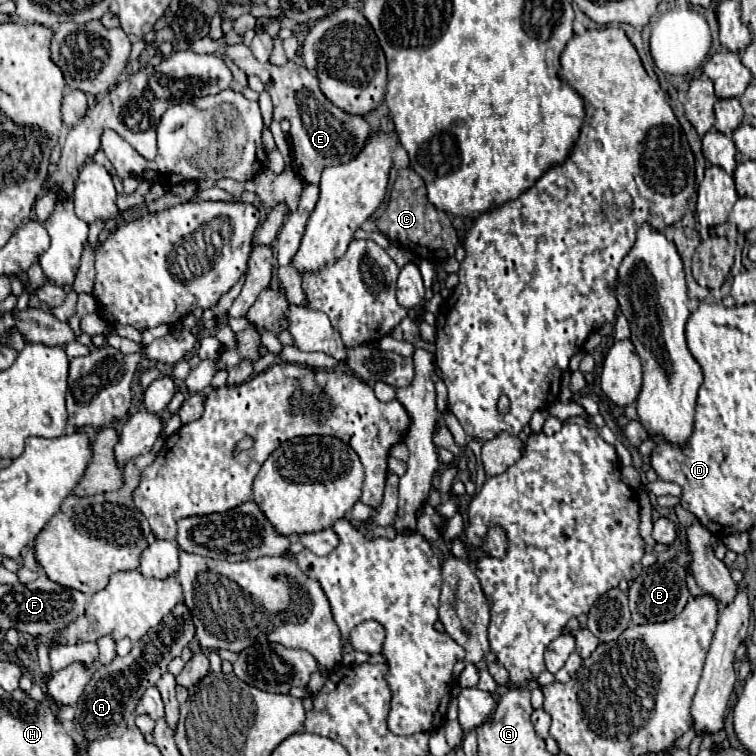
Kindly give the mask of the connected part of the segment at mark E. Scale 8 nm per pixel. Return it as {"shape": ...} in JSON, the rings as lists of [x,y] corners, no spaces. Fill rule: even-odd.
{"shape":[[[227,44],[225,54],[249,76],[255,74],[265,84],[265,90],[271,94],[273,100],[273,120],[287,118],[291,122],[289,138],[293,146],[293,166],[297,174],[309,182],[319,184],[319,176],[323,168],[337,166],[343,162],[349,162],[359,154],[365,140],[371,134],[371,126],[365,122],[363,116],[347,114],[341,108],[337,108],[333,102],[325,98],[325,94],[319,90],[319,80],[315,74],[311,74],[305,66],[299,66],[295,62],[287,62],[285,66],[275,64],[261,64],[249,46],[241,44]]]}

